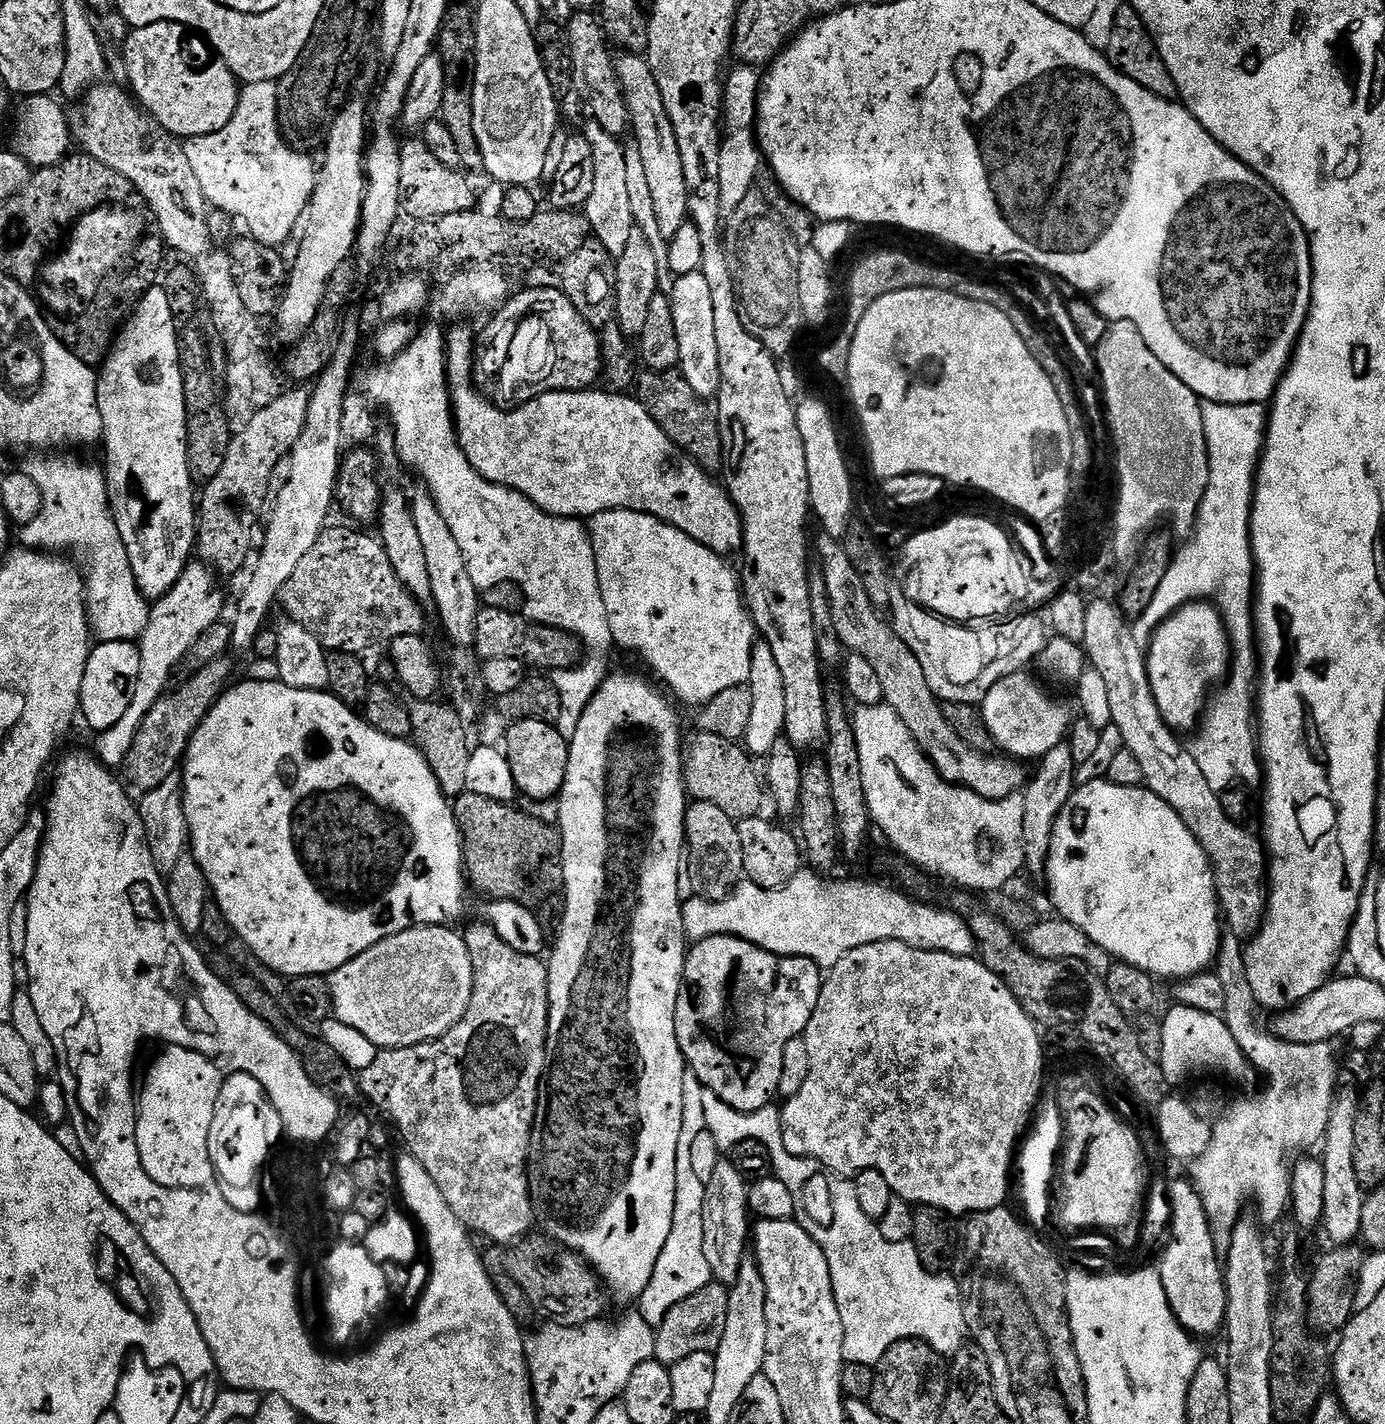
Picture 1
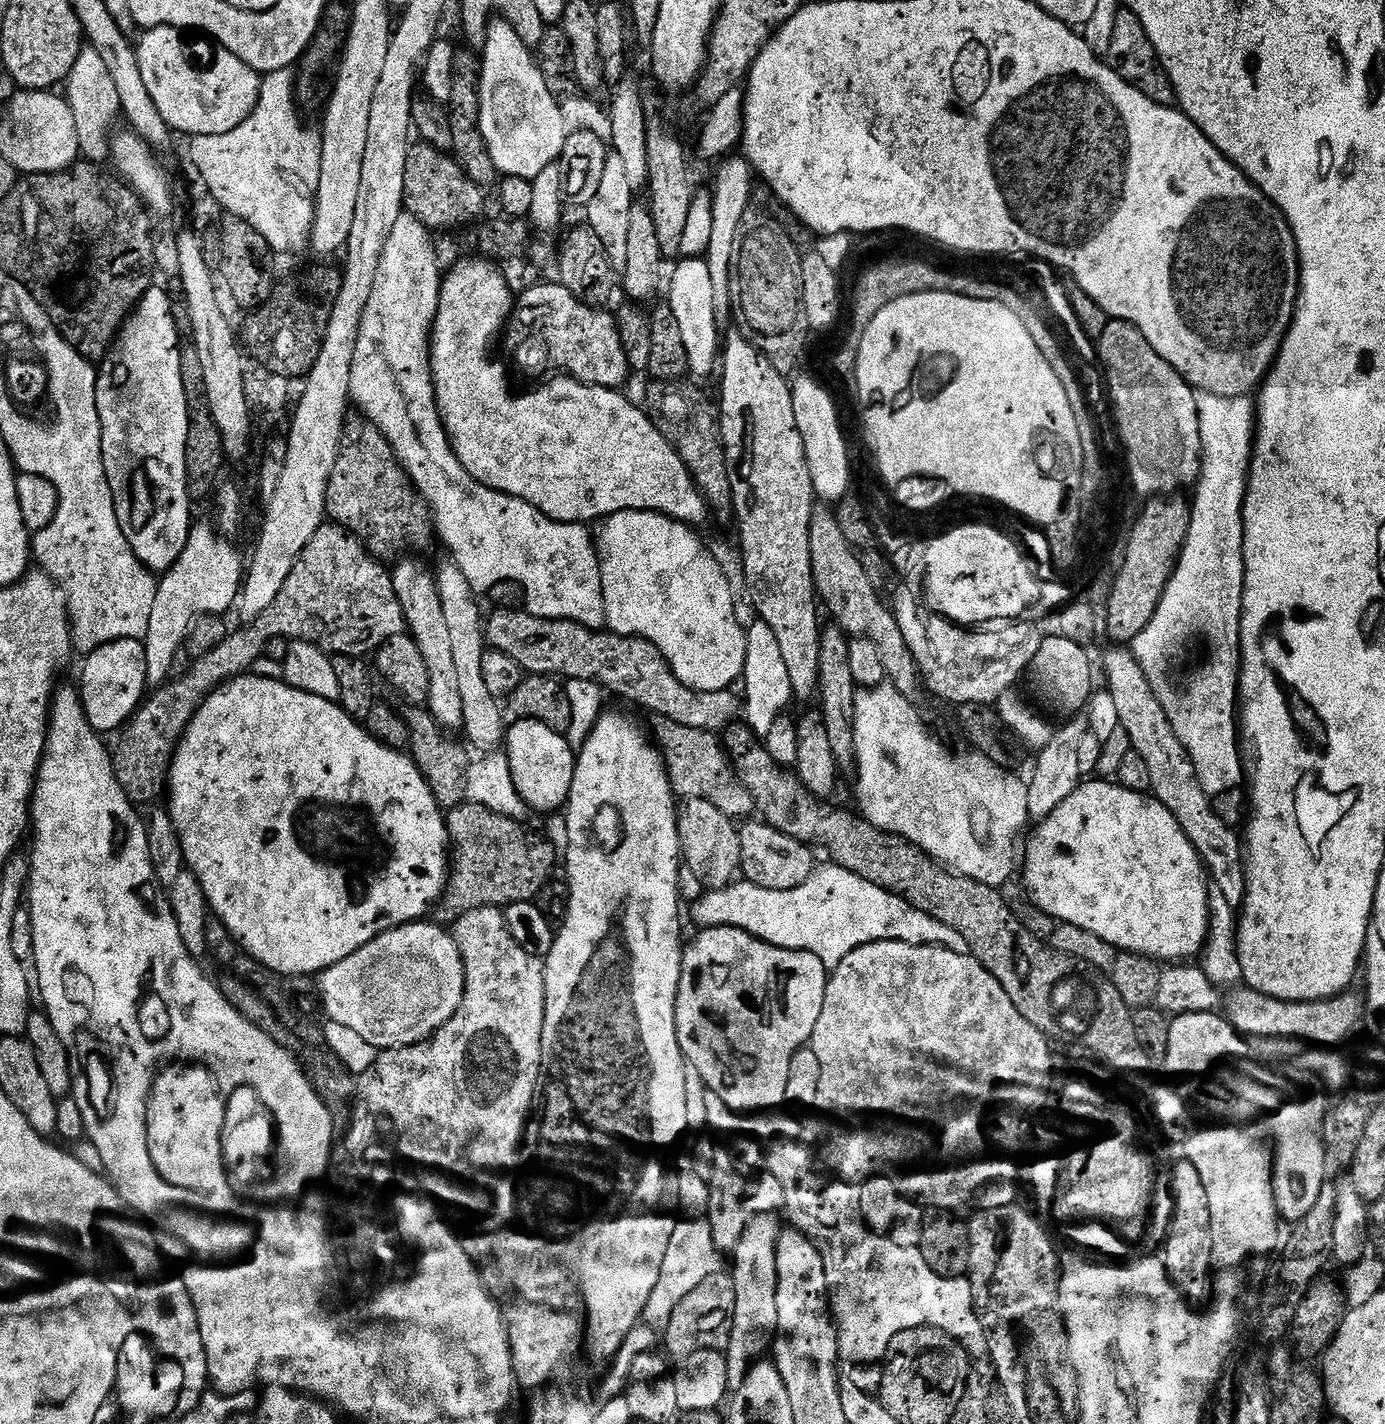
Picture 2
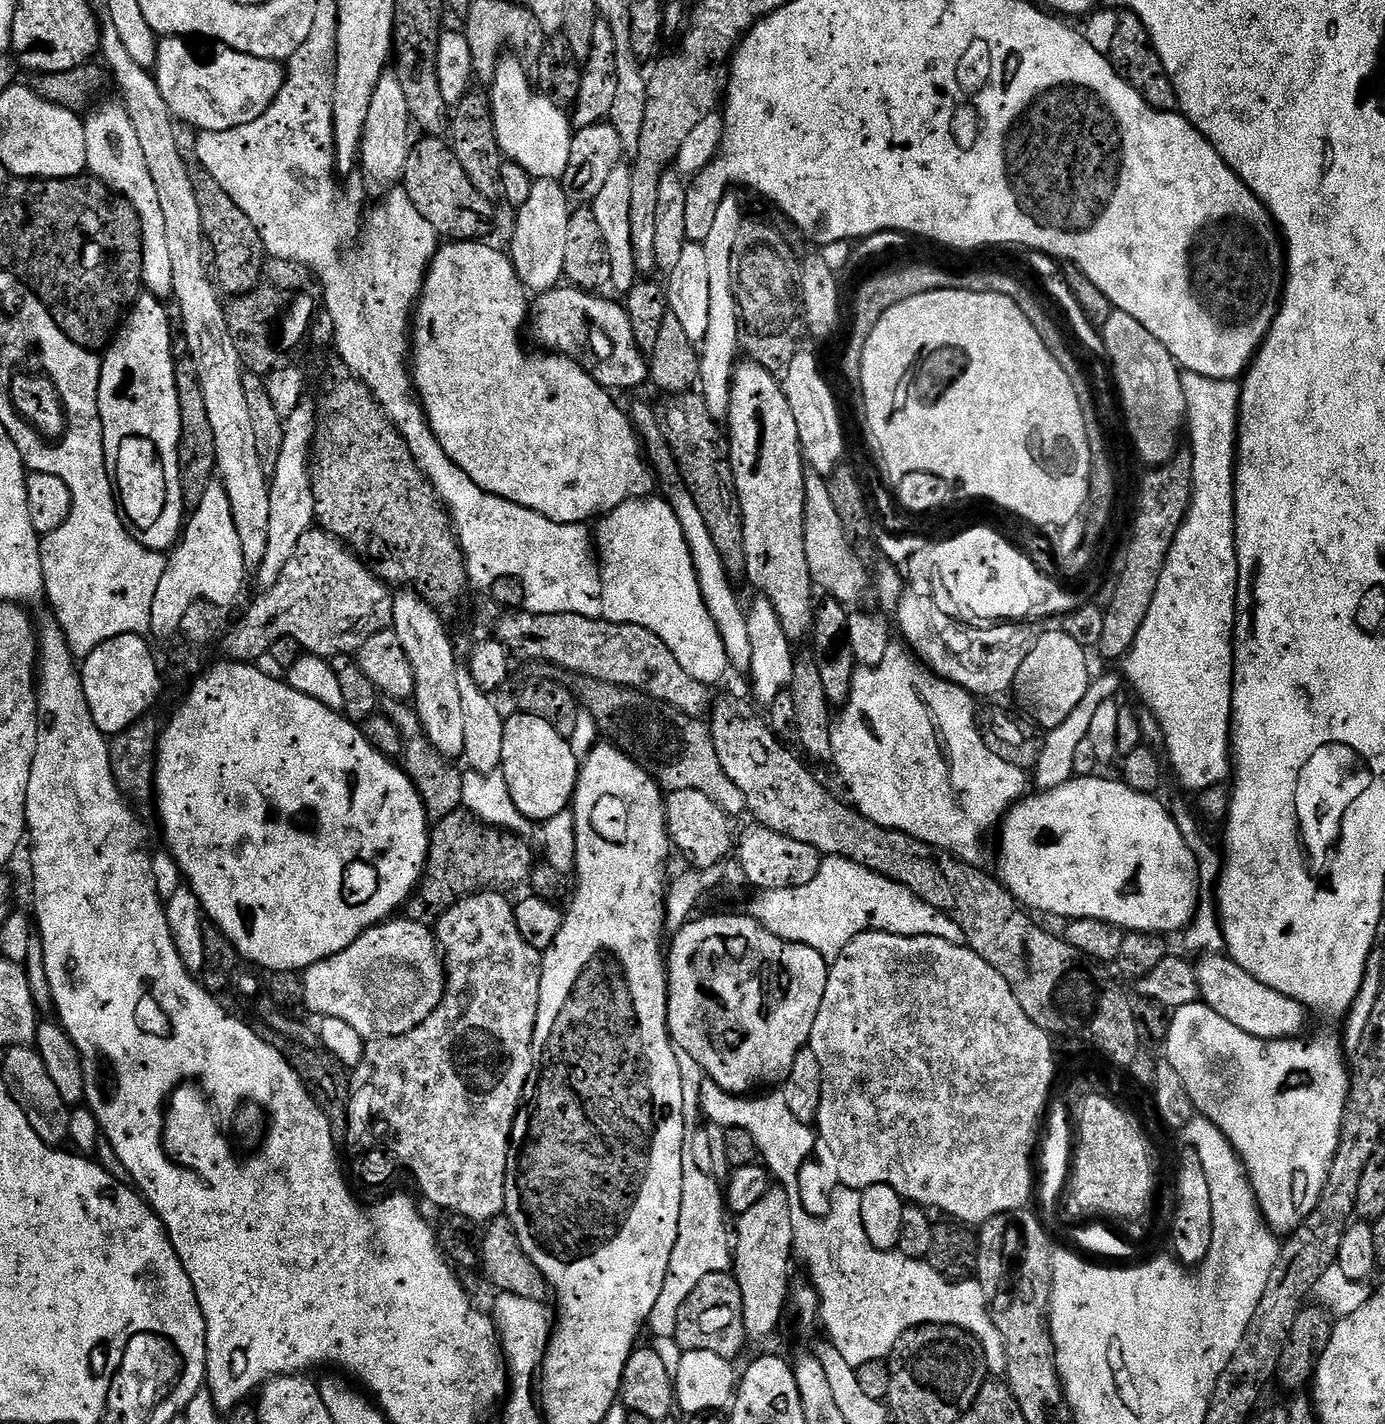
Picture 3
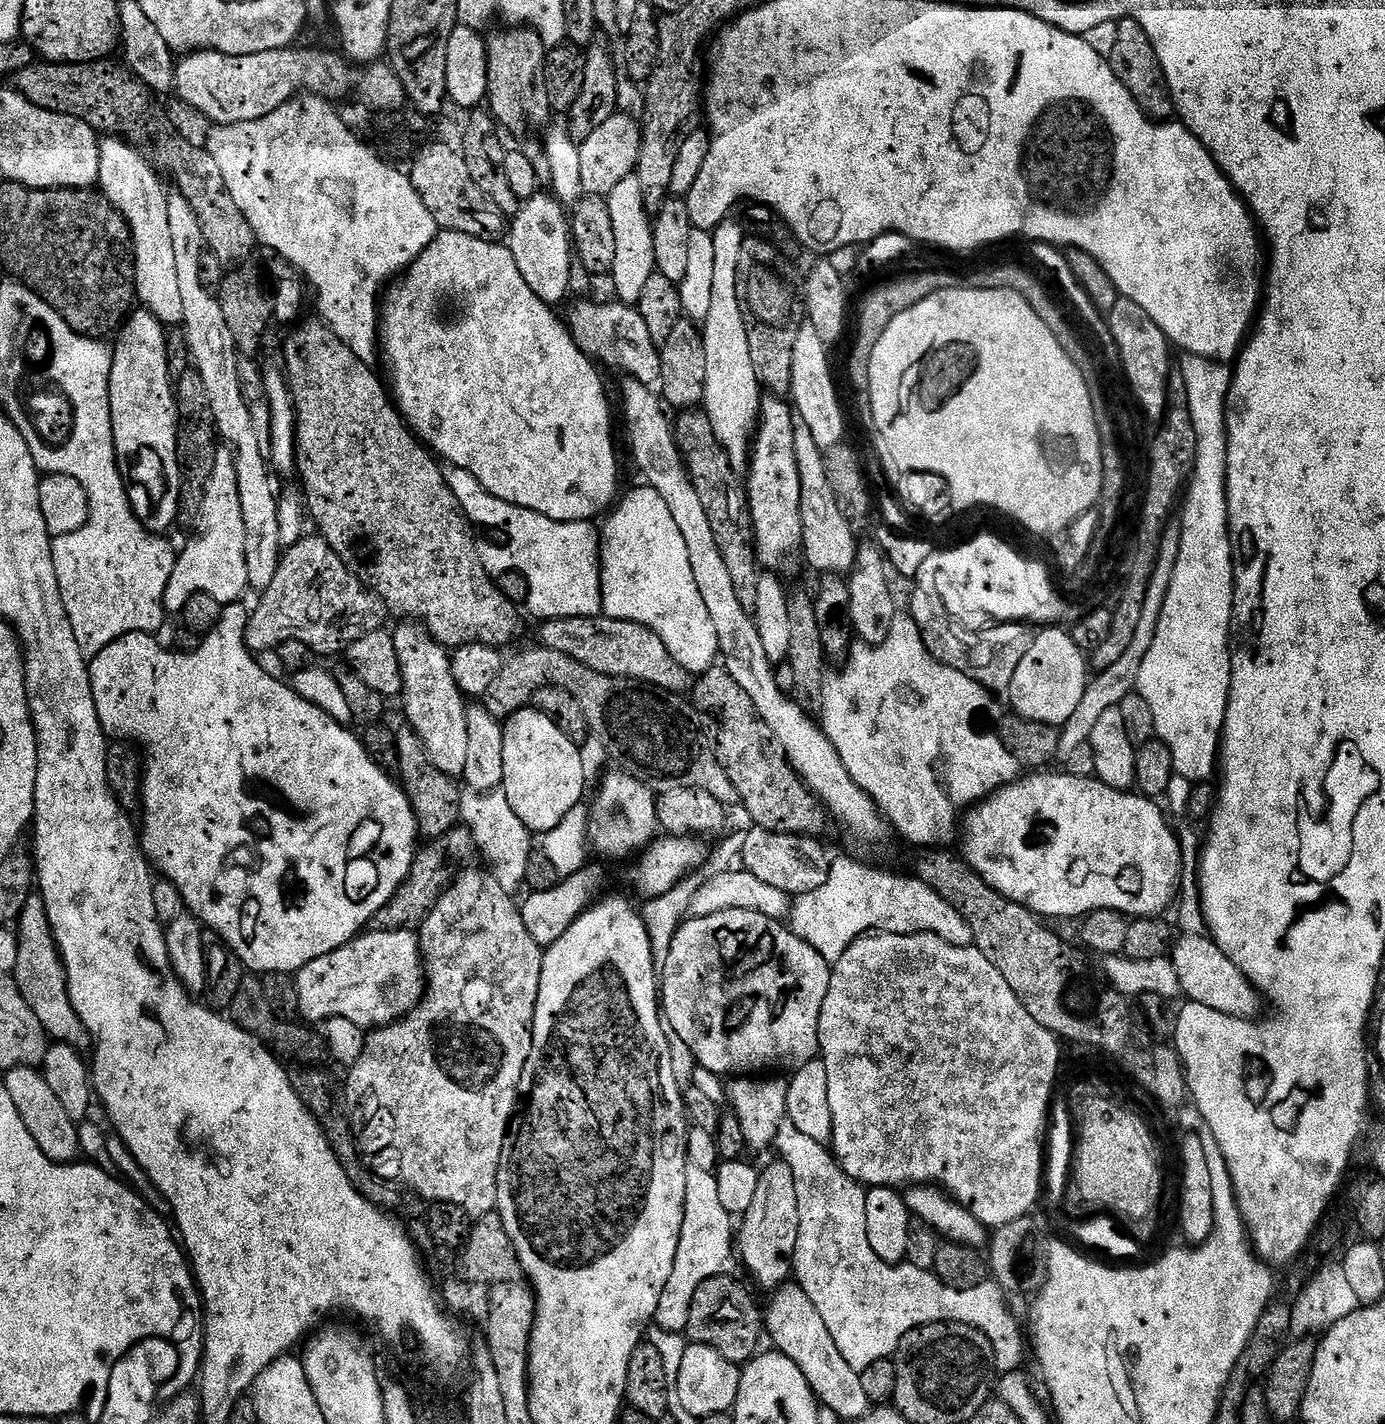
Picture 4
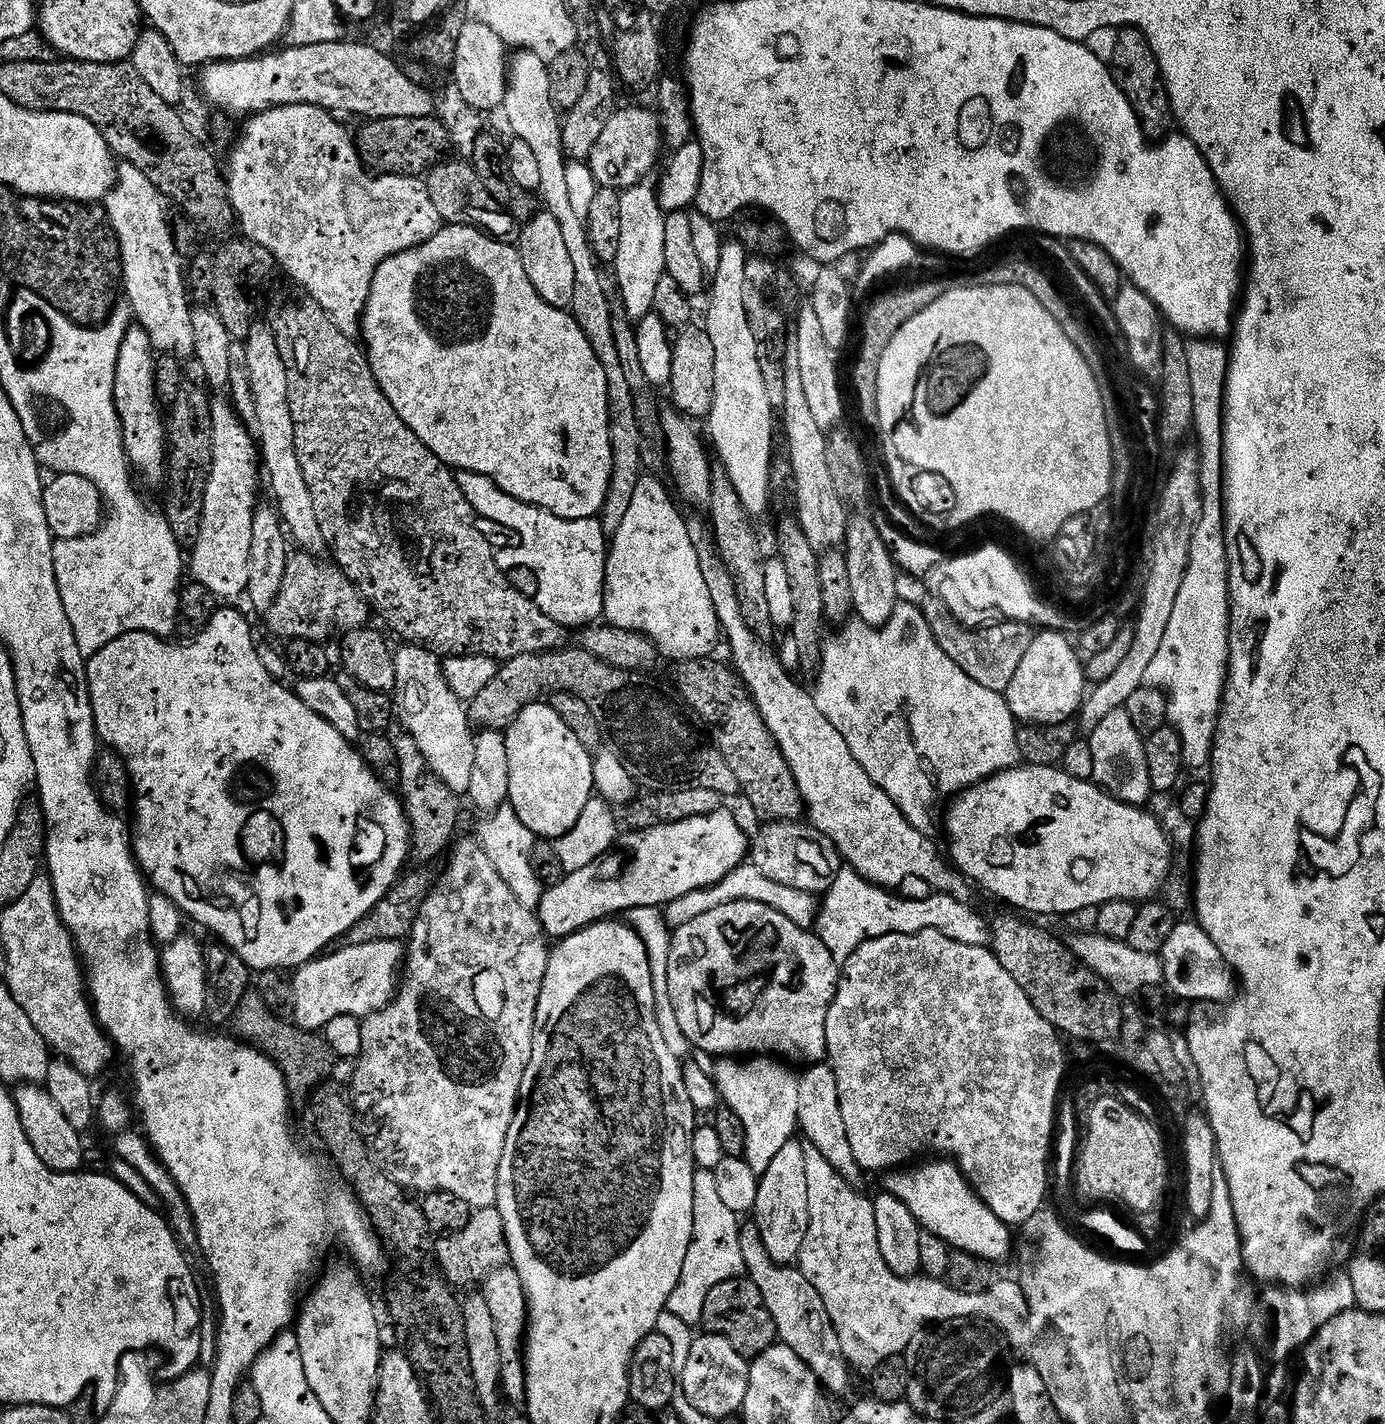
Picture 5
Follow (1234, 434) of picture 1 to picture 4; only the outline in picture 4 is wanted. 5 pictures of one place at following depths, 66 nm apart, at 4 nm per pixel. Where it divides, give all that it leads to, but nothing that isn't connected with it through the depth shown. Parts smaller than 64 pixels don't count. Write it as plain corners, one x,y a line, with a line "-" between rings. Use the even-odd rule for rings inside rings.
1185,355
1184,361
1178,364
1178,371
1182,374
1182,378
1186,382
1186,394
1188,398
1188,409
1190,410
1190,418
1194,422
1194,434
1198,434
1198,442
1196,443
1196,461
1194,462
1194,470
1186,485
1186,499
1182,504
1182,512
1184,508
1184,524
1182,523
1182,531
1180,534
1180,553
1178,554
1178,562
1174,566
1174,578
1170,582
1170,590
1166,594
1166,602
1162,606
1162,614
1158,618
1158,630
1154,634
1154,646
1150,646
1150,654
1146,654
1146,658
1142,660
1142,670
1138,670
1138,682
1136,683
1136,692
1150,706
1150,710
1154,713
1154,730
1156,731
1156,739
1161,740
1163,744
1170,750
1170,756
1174,758
1174,770
1176,775
1182,778
1190,778
1193,782
1208,782
1213,779
1212,775
1217,775
1218,761
1222,756
1222,737
1224,735
1224,719
1226,718
1226,710
1228,709
1228,692
1232,689
1232,649
1233,645
1230,641
1233,639
1232,631
1232,599
1234,598
1234,590
1236,589
1236,573
1232,562
1232,540
1228,537
1228,395
1232,389
1232,374
1233,369
1227,363
1217,362
1215,360
1207,360
1201,356

